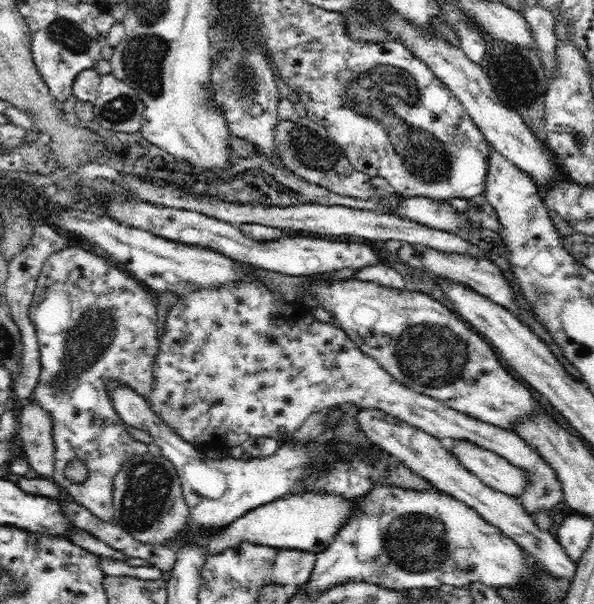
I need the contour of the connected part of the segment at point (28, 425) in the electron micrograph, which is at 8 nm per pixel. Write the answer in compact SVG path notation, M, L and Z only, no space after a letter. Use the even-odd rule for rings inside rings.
M33 401L23 408L18 422L20 447L25 452L29 467L42 477L50 478L55 469L52 418Z

